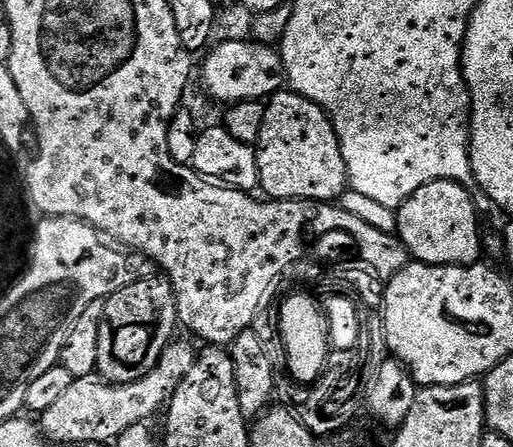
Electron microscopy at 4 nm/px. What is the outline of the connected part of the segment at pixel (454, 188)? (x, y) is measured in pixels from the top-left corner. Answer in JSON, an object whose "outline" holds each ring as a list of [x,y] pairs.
{"outline":[[[436,180],[411,194],[401,203],[401,207],[396,209],[397,228],[396,235],[400,236],[405,244],[405,249],[414,261],[423,264],[475,264],[483,256],[483,231],[477,225],[479,213],[477,208],[471,202],[471,194],[463,190],[453,180]]]}

